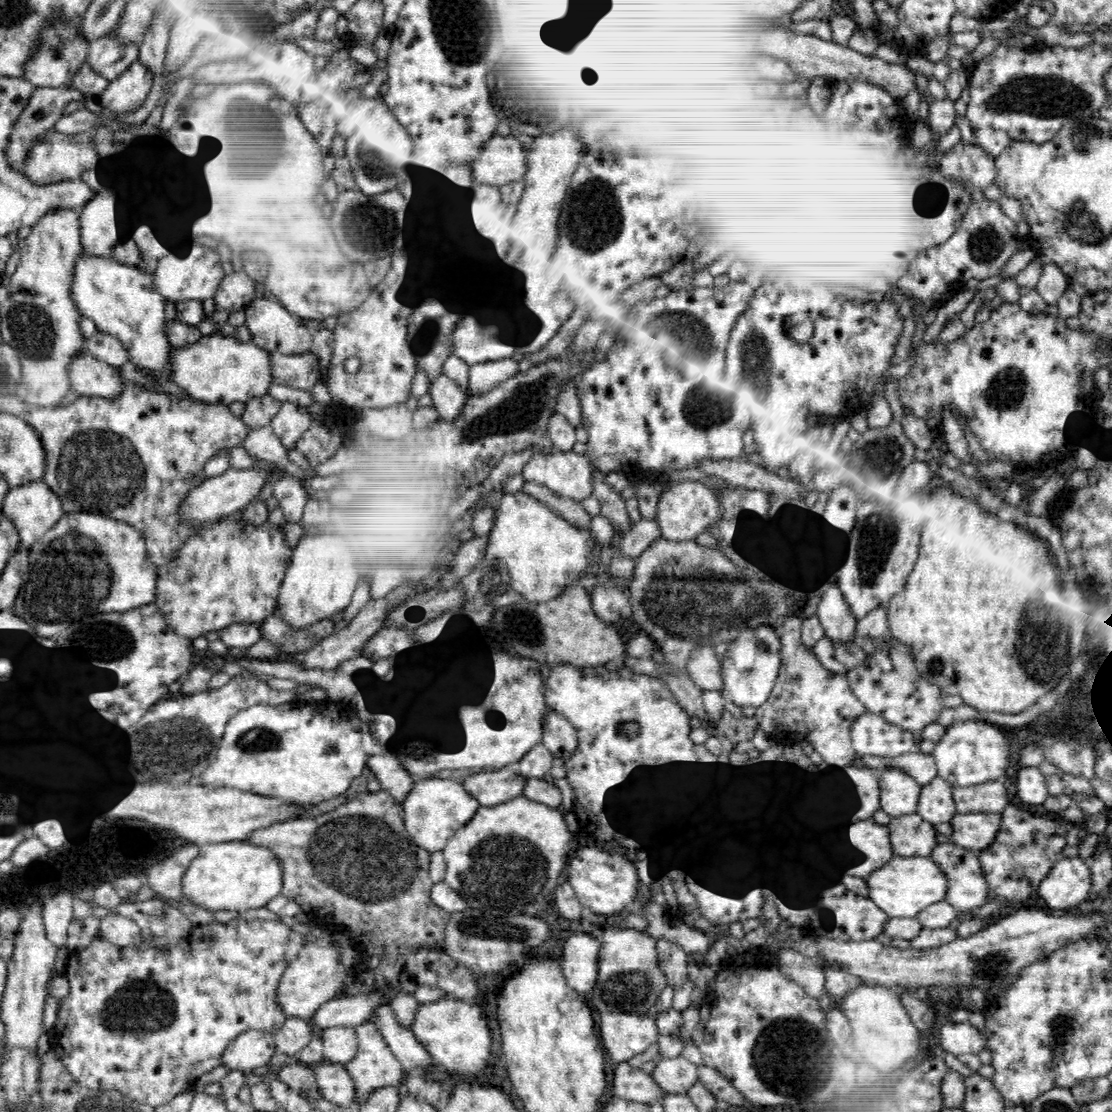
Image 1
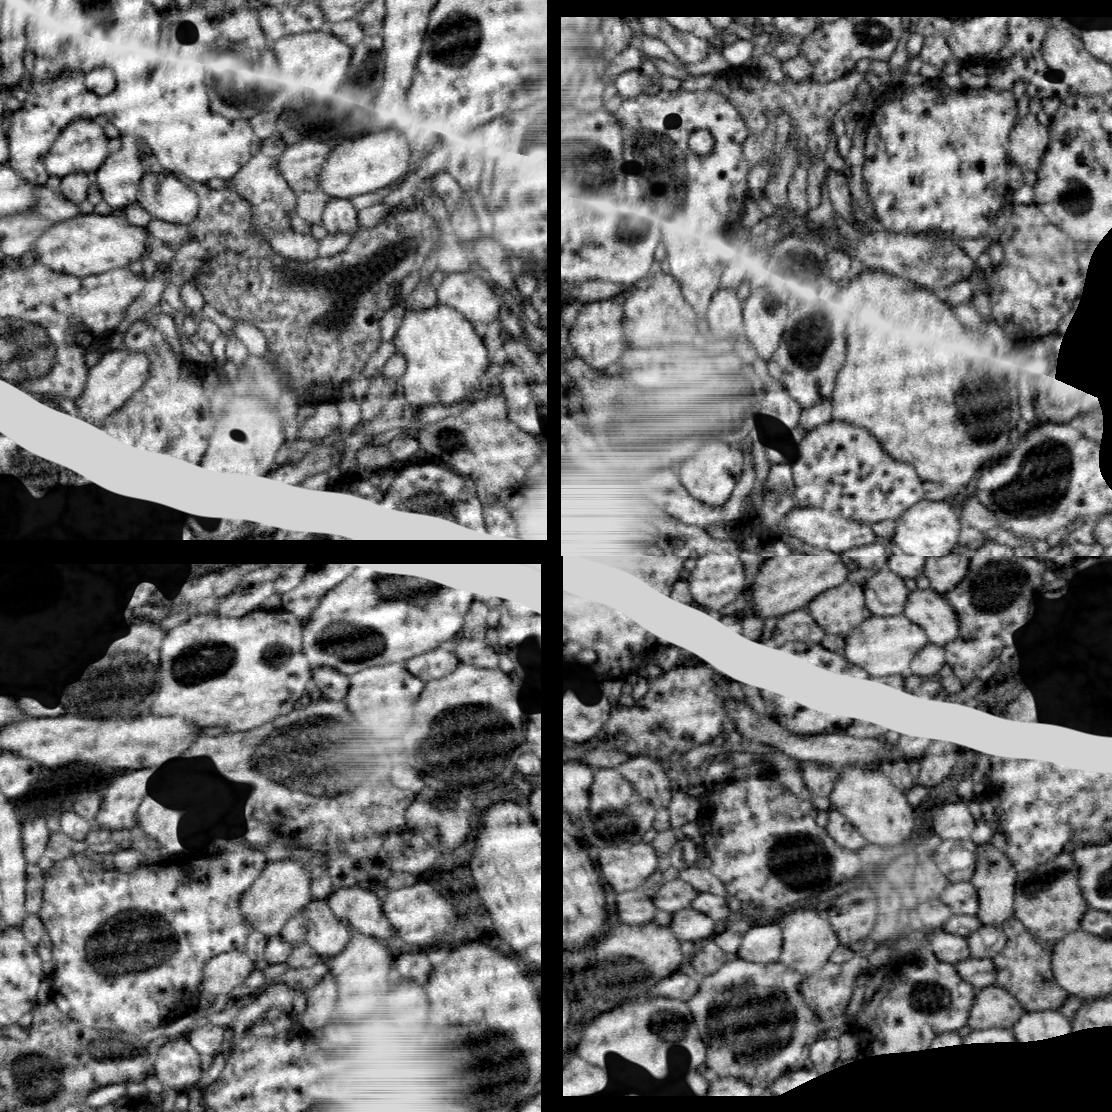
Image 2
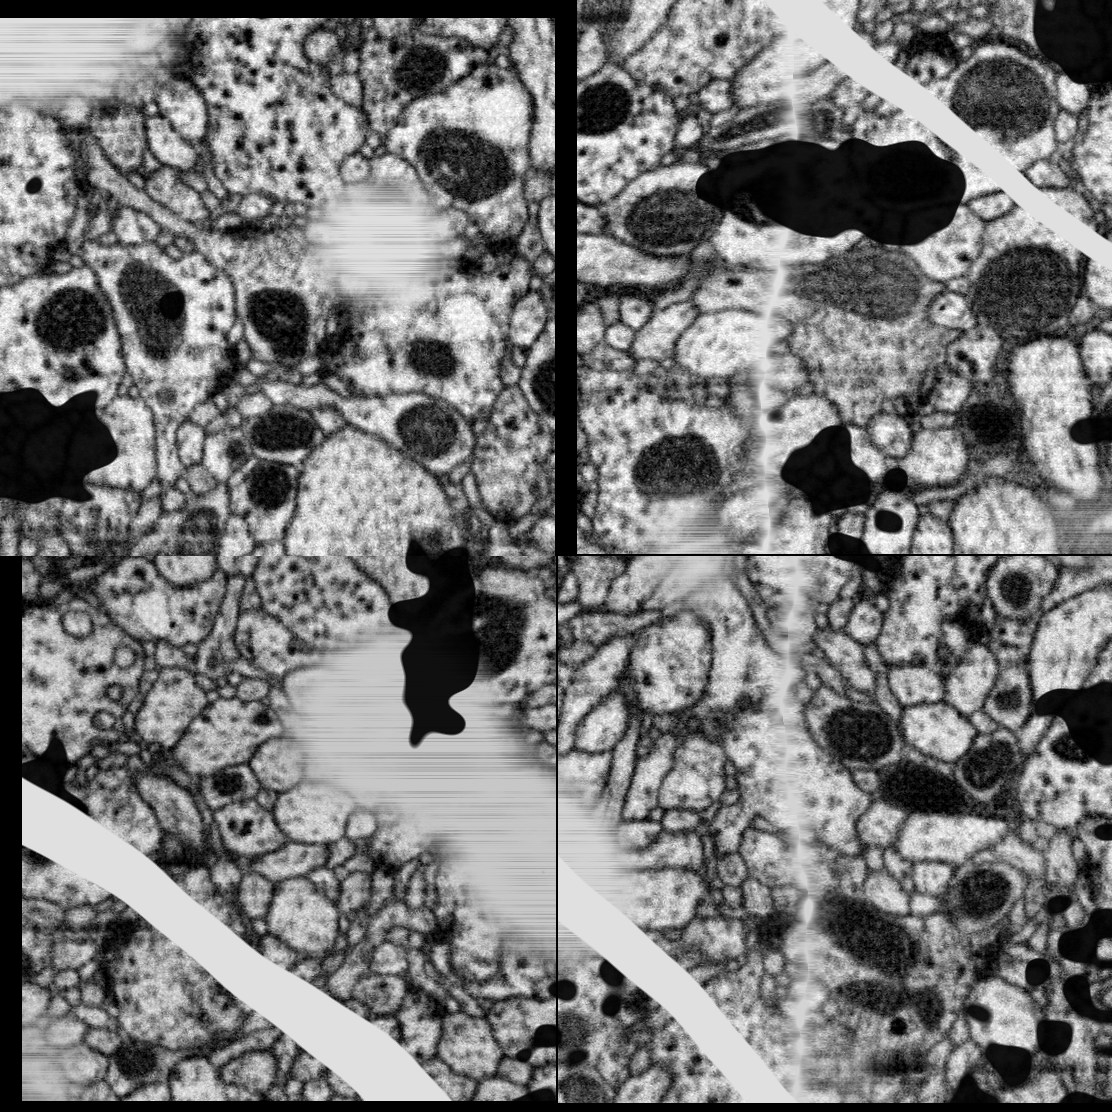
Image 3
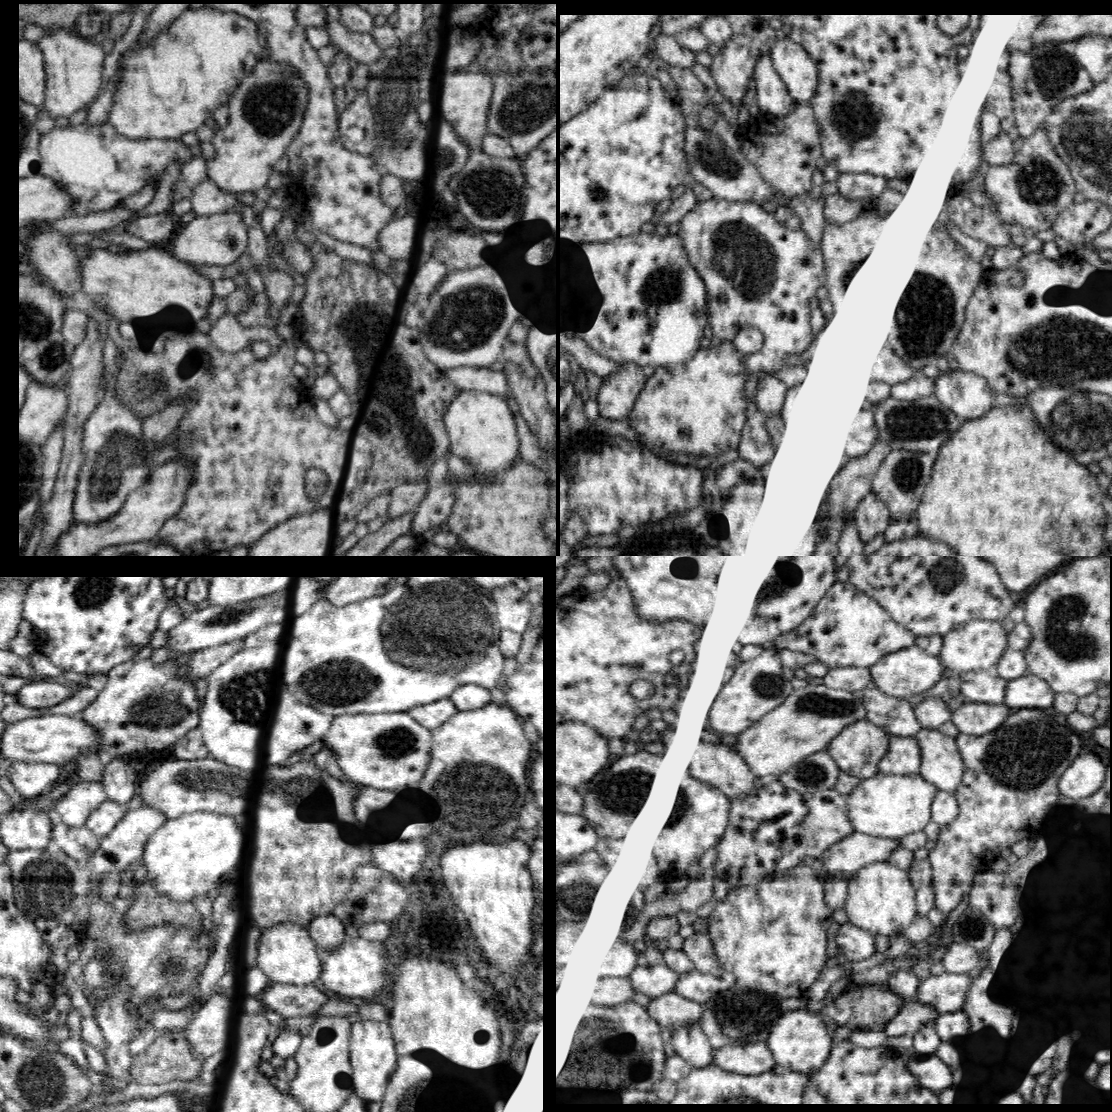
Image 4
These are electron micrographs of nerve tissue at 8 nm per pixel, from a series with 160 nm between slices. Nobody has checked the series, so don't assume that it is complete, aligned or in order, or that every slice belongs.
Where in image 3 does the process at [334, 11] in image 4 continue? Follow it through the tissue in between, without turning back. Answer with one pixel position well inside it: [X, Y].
[845, 654]

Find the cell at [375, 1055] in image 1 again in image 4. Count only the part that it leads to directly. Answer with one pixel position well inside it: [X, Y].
[325, 1078]

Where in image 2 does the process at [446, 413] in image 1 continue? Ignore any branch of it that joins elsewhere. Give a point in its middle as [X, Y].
[340, 216]

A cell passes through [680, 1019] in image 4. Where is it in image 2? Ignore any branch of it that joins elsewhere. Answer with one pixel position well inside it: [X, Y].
[690, 925]

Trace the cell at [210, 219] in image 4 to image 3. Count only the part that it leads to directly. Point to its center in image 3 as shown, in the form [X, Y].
[672, 849]

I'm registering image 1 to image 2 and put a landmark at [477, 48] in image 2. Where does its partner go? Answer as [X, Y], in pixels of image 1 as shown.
[601, 237]

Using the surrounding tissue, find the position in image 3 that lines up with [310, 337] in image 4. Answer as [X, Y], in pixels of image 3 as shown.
[776, 934]

